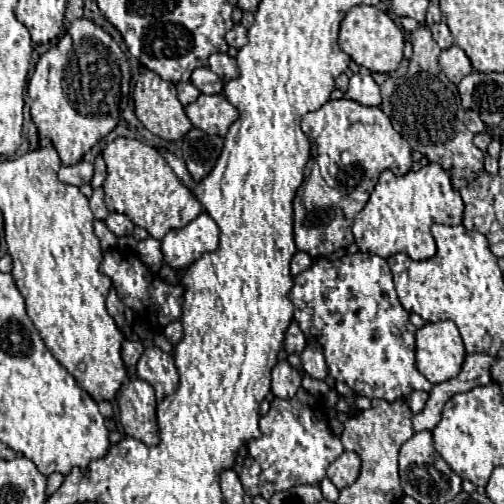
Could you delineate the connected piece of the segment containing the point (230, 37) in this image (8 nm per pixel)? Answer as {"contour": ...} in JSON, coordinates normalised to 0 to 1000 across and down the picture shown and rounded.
{"contour":[[[468,46],[468,50],[448,65],[448,85],[452,85],[456,93],[468,93],[468,97],[484,93],[484,89],[492,85],[492,77],[488,77],[488,58],[484,58],[476,46]]]}

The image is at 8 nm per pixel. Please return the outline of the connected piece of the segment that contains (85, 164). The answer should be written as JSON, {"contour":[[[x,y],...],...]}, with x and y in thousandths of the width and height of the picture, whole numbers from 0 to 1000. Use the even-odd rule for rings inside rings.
{"contour":[[[159,319],[151,327],[123,327],[115,339],[115,355],[159,371],[167,363],[179,363],[183,339],[187,339],[187,327],[179,319]]]}

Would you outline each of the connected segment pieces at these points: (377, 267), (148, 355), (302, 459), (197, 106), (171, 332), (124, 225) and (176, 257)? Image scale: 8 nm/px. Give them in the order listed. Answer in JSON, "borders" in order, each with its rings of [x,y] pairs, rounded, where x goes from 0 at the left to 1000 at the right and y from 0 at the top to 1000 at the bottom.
{"borders":[[[[702,502],[702,506],[683,506],[667,518],[651,518],[651,514],[631,514],[611,538],[595,542],[591,550],[583,550],[583,569],[575,577],[575,597],[583,601],[583,633],[595,641],[595,653],[603,657],[603,665],[611,673],[627,669],[635,681],[639,681],[639,696],[643,696],[643,708],[647,708],[647,720],[651,720],[651,740],[671,752],[671,756],[683,756],[690,760],[690,768],[702,776],[702,780],[714,780],[730,792],[766,792],[766,796],[786,796],[786,792],[806,792],[821,772],[833,772],[833,776],[853,776],[861,764],[825,732],[825,720],[821,720],[821,665],[825,665],[825,649],[813,641],[813,621],[794,605],[790,589],[786,589],[786,577],[782,577],[782,565],[778,565],[778,542],[774,542],[774,530],[766,522],[766,514],[758,510],[746,510],[746,506],[726,506],[726,502]]],[[[317,688],[286,692],[282,708],[274,712],[270,736],[278,752],[294,756],[306,768],[313,800],[329,784],[345,780],[353,768],[353,736],[345,724],[345,708],[325,700]]],[[[591,772],[591,780],[579,788],[579,792],[544,792],[536,800],[536,815],[532,823],[516,827],[516,855],[520,855],[520,867],[512,871],[496,871],[492,875],[492,907],[484,911],[484,923],[480,923],[480,962],[484,962],[484,974],[504,986],[504,982],[520,982],[524,990],[536,990],[548,974],[571,974],[575,966],[587,966],[587,962],[631,962],[643,946],[647,946],[647,931],[651,923],[683,899],[683,887],[679,887],[679,875],[675,867],[667,867],[655,847],[651,847],[651,835],[647,835],[647,819],[643,819],[643,808],[635,800],[635,792],[619,780],[611,780],[607,772]]],[[[397,188],[385,204],[369,208],[365,220],[369,220],[373,236],[381,240],[381,248],[389,256],[401,256],[409,264],[425,264],[425,268],[437,268],[437,272],[444,272],[448,260],[452,260],[452,252],[472,236],[472,216],[464,208],[456,208],[444,196],[444,188]]],[[[357,637],[333,641],[329,653],[325,653],[325,665],[329,665],[329,673],[333,673],[341,685],[349,685],[349,681],[361,673],[361,641],[357,641]]],[[[218,423],[218,427],[210,431],[210,446],[214,446],[214,454],[218,454],[230,470],[262,466],[262,454],[266,454],[266,442],[262,442],[250,427],[238,427],[238,423]]],[[[397,423],[369,450],[345,454],[321,474],[325,522],[341,534],[373,530],[397,514],[401,502],[425,498],[433,490],[433,466],[433,446],[409,423]]]]}

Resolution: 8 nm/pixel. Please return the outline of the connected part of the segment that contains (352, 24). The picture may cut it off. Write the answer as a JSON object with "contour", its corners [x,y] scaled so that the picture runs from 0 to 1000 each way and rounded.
{"contour":[[[714,10],[714,14],[698,14],[687,26],[683,42],[675,46],[671,89],[687,109],[694,109],[694,117],[706,129],[726,133],[730,141],[746,141],[746,145],[778,145],[790,137],[790,129],[798,121],[802,69],[762,22],[754,22],[746,14]]]}

